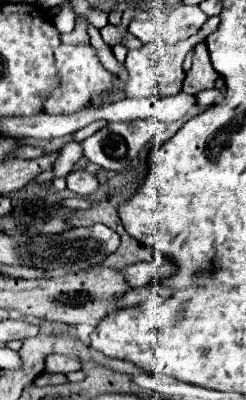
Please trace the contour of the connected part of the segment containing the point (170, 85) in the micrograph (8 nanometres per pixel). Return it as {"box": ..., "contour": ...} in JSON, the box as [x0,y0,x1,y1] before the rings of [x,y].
{"box":[125,16,220,97],"contour":[[[219,16],[208,18],[201,29],[186,40],[180,41],[177,45],[167,45],[163,41],[153,41],[143,45],[137,51],[129,51],[125,65],[129,71],[129,81],[127,81],[127,89],[125,95],[129,93],[129,97],[153,97],[153,95],[175,95],[181,91],[183,87],[183,79],[185,79],[185,71],[183,71],[183,61],[187,51],[196,44],[203,42],[210,33],[217,30],[220,23]]]}

